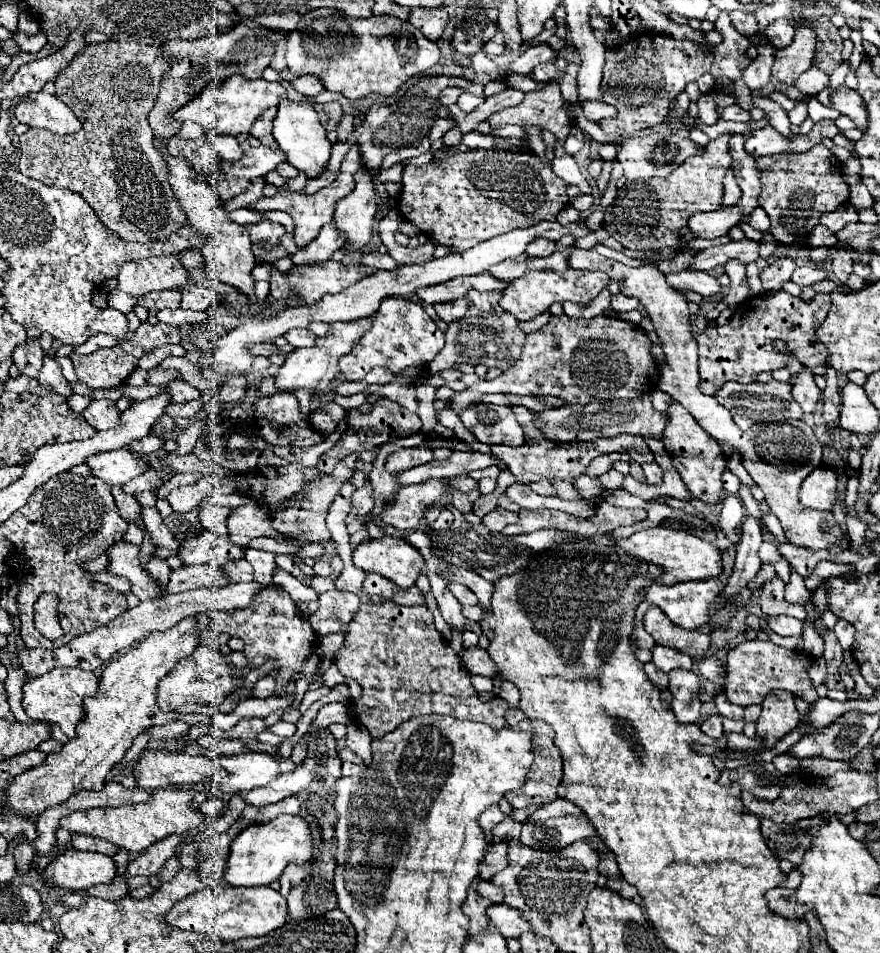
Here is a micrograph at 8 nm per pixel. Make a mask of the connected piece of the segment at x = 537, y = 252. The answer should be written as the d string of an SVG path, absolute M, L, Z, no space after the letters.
M546 238L530 242L528 248L526 248L526 254L530 254L530 256L548 256L552 252L556 252L556 242L554 240L546 240Z

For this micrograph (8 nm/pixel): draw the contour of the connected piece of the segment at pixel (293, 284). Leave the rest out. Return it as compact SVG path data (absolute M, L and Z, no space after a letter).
M334 260L320 262L320 264L306 264L306 266L292 266L288 276L290 288L304 296L306 304L318 302L324 294L338 294L346 290L350 284L362 280L362 276L374 274L376 268L354 264L346 266Z

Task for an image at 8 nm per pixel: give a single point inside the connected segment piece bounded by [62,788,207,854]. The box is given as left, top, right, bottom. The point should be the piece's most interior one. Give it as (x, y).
(166, 812)

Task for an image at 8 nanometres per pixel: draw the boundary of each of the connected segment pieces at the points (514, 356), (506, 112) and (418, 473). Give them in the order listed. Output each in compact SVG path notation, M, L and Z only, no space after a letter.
M508 312L504 314L494 314L494 316L468 316L462 320L456 320L454 324L448 326L446 332L446 346L440 350L440 354L428 364L430 372L442 372L450 368L456 362L466 362L466 364L484 364L488 368L510 368L518 358L520 350L526 342L526 334L518 328L518 320L510 316Z
M556 80L546 82L544 88L526 92L524 100L518 106L504 108L488 118L492 130L514 124L522 128L546 128L558 140L566 140L572 130L572 120L568 116L566 100L560 92L560 84Z
M454 450L452 456L444 462L432 460L420 466L414 466L410 470L398 472L396 474L396 482L400 486L410 486L410 484L422 484L426 480L432 478L454 478L454 476L462 476L462 474L470 474L472 470L480 470L486 466L492 466L494 460L488 454L480 454L480 452L462 452L462 450Z

